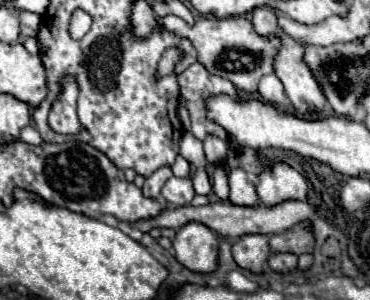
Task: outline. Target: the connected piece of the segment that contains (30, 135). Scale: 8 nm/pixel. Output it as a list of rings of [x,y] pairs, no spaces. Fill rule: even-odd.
[[[34,126],[24,128],[24,132],[20,132],[18,140],[26,142],[26,144],[42,144],[42,138],[40,138],[40,134],[36,132],[36,128],[34,128]]]

